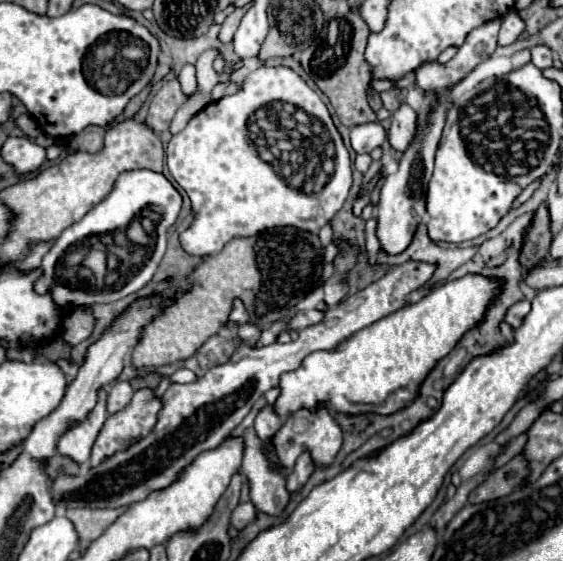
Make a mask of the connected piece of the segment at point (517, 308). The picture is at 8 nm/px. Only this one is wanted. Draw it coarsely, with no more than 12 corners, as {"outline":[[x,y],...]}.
{"outline":[[529,301],[511,305],[505,313],[505,323],[519,325],[531,309]]}

